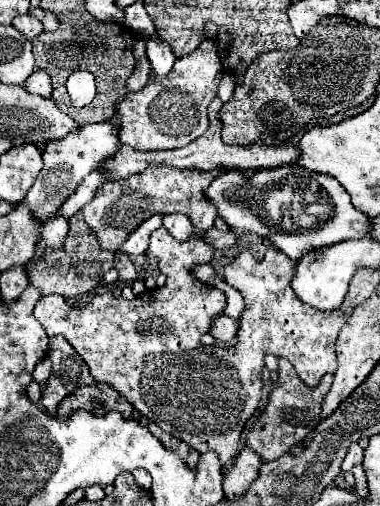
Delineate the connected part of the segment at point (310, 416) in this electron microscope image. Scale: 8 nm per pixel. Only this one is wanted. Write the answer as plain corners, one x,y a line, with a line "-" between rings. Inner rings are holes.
282,358
278,360
278,376
280,376
278,386
272,388
272,394
270,394
270,400
268,400
264,412
260,414
260,418
256,420
256,424
252,426
252,430
246,436
246,444
250,448
254,448
262,456
264,462
280,458
282,454
286,454
290,450
290,446
304,442
308,438
308,434
320,424
322,398
332,384
332,376
326,374
326,378
322,378
316,388
306,388
304,382
296,376
292,364

